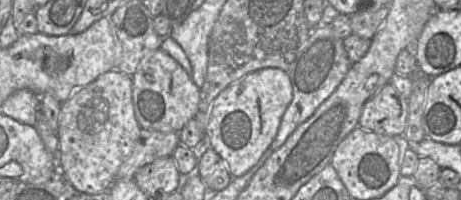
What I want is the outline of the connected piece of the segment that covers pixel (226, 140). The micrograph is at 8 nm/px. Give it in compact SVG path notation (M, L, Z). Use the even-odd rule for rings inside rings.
M263 68L249 73L215 98L205 138L207 146L225 161L233 178L247 173L270 147L292 98L290 77L279 68Z

